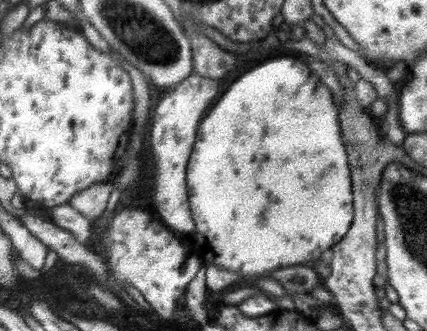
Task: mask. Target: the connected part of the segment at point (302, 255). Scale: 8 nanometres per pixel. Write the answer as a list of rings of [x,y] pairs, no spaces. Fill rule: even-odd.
[[[276,54],[276,58],[250,68],[238,80],[234,80],[228,86],[228,90],[211,105],[198,125],[196,142],[193,144],[186,169],[190,212],[192,212],[192,218],[196,224],[196,234],[192,236],[192,240],[196,242],[196,248],[202,250],[198,256],[206,268],[210,264],[214,264],[214,266],[232,270],[242,276],[264,274],[264,272],[278,270],[284,266],[294,266],[294,264],[302,264],[308,260],[316,260],[316,258],[320,258],[322,252],[342,240],[346,235],[346,230],[350,228],[350,222],[352,222],[352,182],[350,182],[346,148],[344,148],[344,142],[340,136],[340,122],[338,122],[336,108],[338,106],[333,101],[330,89],[302,59],[296,59],[295,56],[288,54]]]

